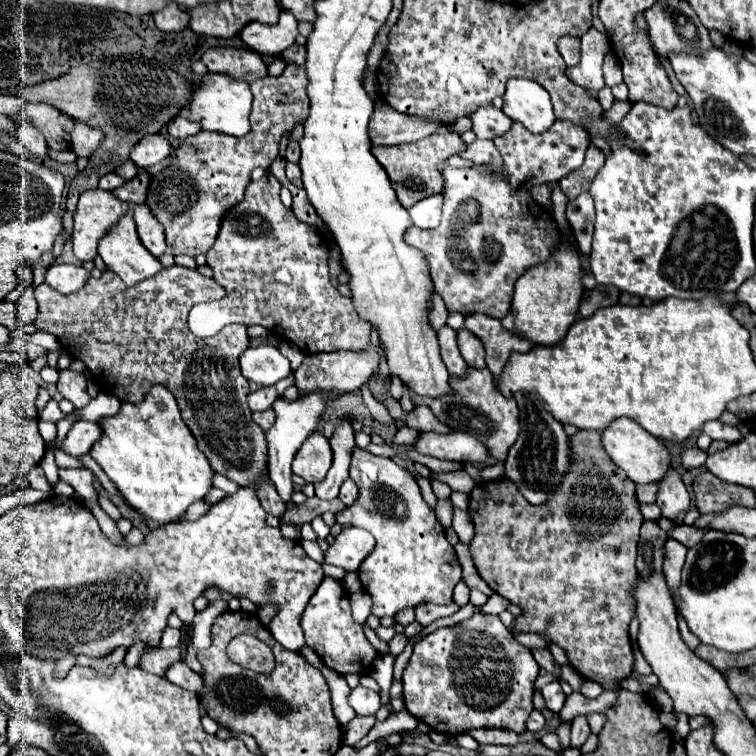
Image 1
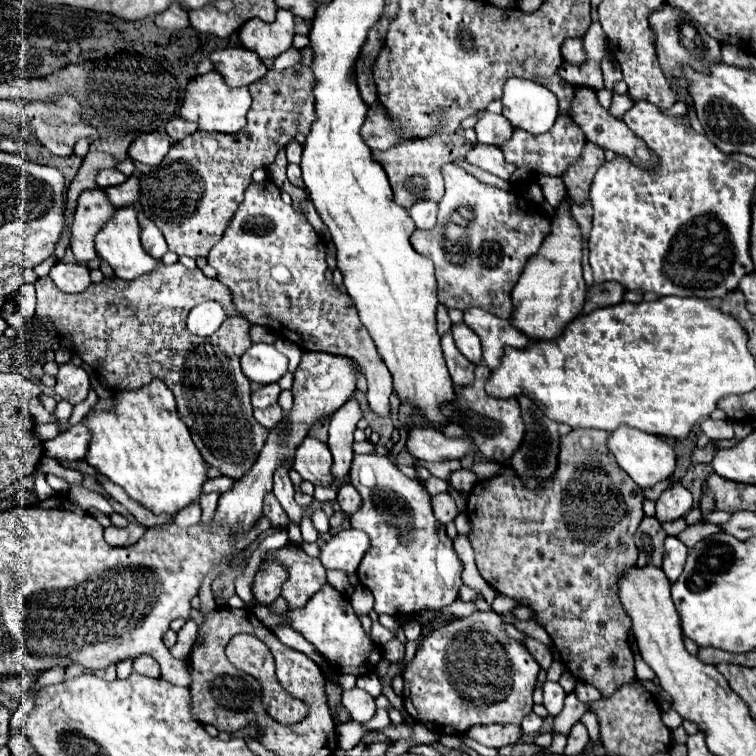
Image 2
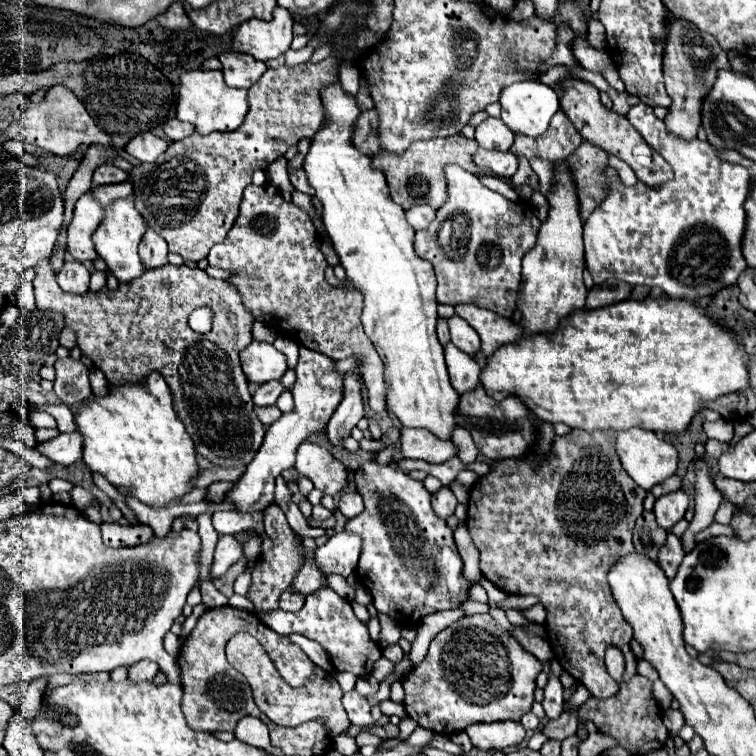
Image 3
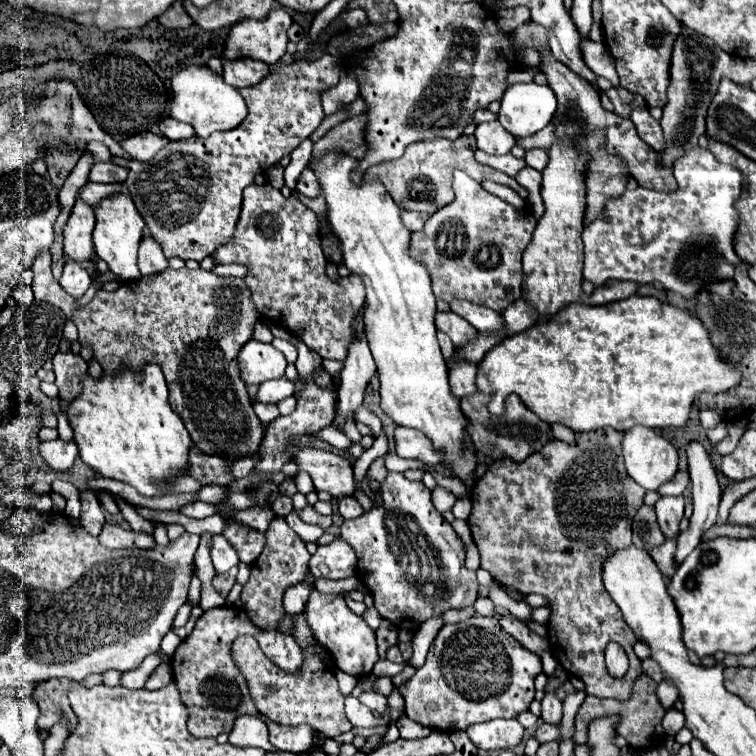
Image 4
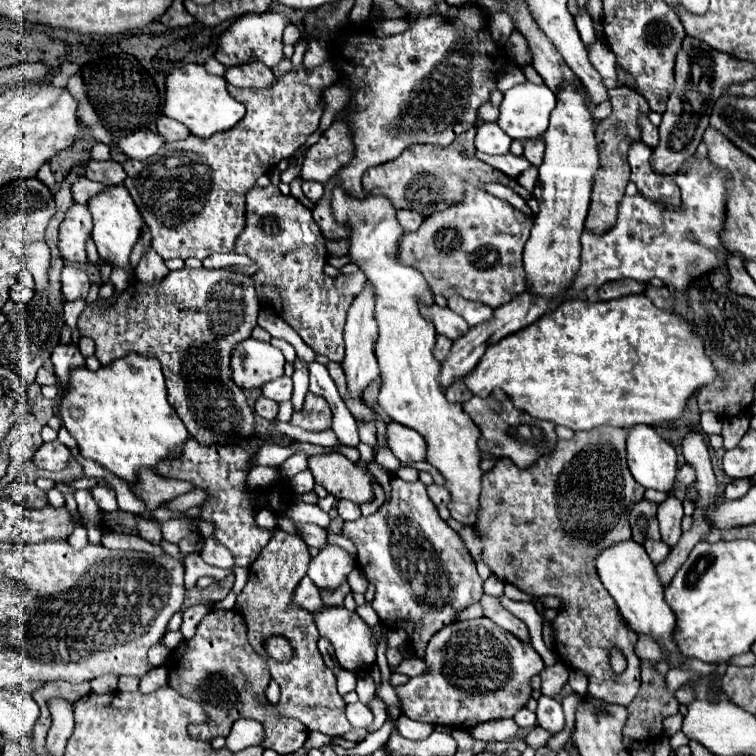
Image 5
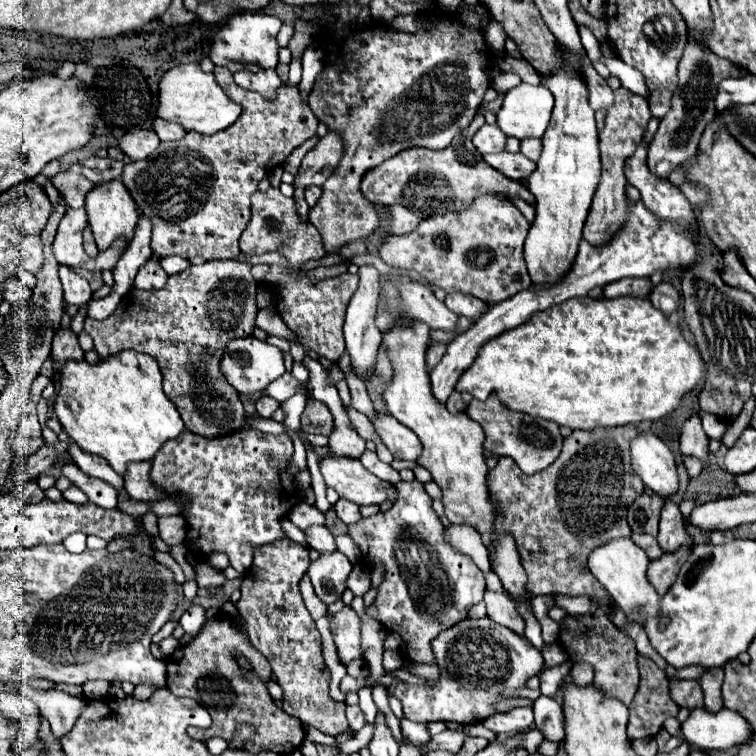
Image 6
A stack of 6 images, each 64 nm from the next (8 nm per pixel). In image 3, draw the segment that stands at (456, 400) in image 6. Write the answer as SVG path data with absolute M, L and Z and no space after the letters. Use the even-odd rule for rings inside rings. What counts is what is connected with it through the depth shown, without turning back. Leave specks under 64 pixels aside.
M452 342L446 348L446 366L450 372L450 384L454 386L454 390L458 394L470 392L478 386L478 376L480 376L480 366L478 362L464 354L462 350L458 350Z

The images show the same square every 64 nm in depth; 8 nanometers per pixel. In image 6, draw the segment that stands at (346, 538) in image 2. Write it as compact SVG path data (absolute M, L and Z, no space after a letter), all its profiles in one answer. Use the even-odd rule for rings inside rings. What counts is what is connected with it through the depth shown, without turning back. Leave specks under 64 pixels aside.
M342 552L322 554L316 562L310 564L308 576L312 578L314 592L326 606L342 598L350 570L352 564Z

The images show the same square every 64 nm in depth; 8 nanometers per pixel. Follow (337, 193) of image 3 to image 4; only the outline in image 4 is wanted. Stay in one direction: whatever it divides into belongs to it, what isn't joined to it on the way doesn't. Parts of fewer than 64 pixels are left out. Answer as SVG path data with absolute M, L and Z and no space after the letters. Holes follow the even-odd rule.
M330 152L322 160L316 162L314 172L322 184L322 194L328 204L328 222L332 232L342 242L342 254L344 264L352 270L352 274L358 274L366 284L366 326L368 326L368 342L372 356L378 366L380 376L380 408L398 424L398 426L410 426L420 432L424 432L430 440L434 450L440 450L444 454L442 466L452 472L452 478L458 478L466 484L468 490L474 488L476 482L476 452L466 436L468 420L464 418L460 410L460 400L456 400L450 394L448 386L448 368L444 358L440 356L440 346L436 340L436 326L434 326L434 314L436 314L436 298L432 294L432 282L428 276L428 270L410 258L408 254L408 240L410 230L404 228L400 220L400 208L388 196L386 188L380 182L354 186L350 180L352 170L356 168L358 160L342 156L338 152Z

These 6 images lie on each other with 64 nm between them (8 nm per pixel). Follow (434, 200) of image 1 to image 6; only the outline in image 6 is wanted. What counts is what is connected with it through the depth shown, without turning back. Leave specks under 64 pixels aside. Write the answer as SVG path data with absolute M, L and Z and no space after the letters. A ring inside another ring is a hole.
M400 204L388 206L388 212L390 212L390 224L388 224L388 228L390 228L392 234L408 234L420 222L418 216L414 216L408 208L404 208Z

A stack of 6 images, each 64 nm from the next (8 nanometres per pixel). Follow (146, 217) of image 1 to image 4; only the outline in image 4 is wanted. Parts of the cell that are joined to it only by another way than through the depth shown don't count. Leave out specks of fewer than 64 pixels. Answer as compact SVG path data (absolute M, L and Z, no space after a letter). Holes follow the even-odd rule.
M146 236L140 242L140 250L138 250L138 270L140 270L140 274L142 276L156 276L166 268L168 268L168 260L160 252L160 244L156 244L152 240L152 236Z

